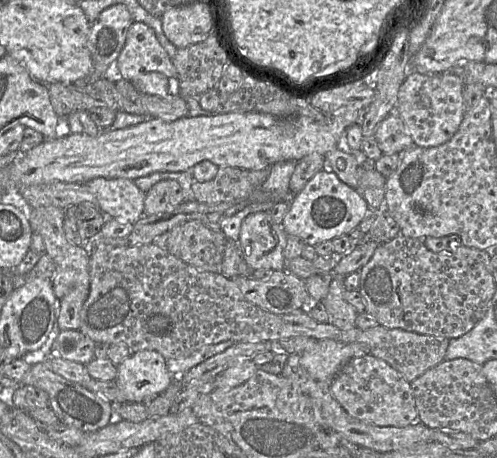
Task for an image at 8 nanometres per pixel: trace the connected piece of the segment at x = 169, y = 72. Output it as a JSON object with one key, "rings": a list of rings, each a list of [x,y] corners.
{"rings":[[[142,22],[129,27],[125,44],[114,62],[120,79],[132,81],[149,72],[160,72],[169,80],[169,94],[178,93],[178,73],[172,59],[159,43],[154,30]]]}

